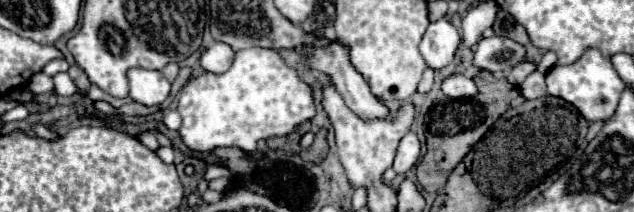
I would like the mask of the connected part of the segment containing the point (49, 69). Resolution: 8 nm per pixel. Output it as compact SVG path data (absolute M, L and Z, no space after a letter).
M54 59L54 61L50 61L50 63L44 67L44 73L50 75L50 77L54 77L56 73L60 73L60 71L68 71L68 69L70 69L70 65L68 65L66 59Z

